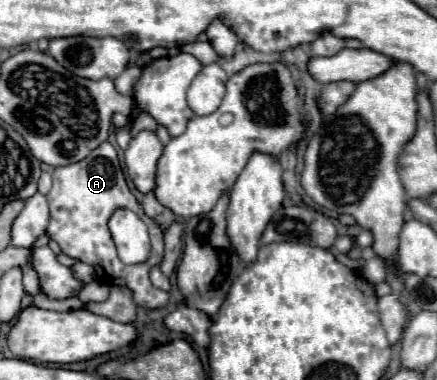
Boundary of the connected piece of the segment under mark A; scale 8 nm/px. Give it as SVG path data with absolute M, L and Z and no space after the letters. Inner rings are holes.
M102 143L86 159L66 165L66 167L56 167L56 171L52 173L52 179L54 179L52 189L46 195L48 203L50 203L50 225L46 231L48 237L54 239L60 245L62 253L66 253L68 257L92 265L96 269L98 279L104 281L106 285L124 285L124 287L132 289L134 301L140 307L146 307L146 309L164 307L168 303L168 293L152 287L152 283L148 279L150 267L158 265L162 259L162 251L164 251L162 231L150 217L144 215L140 203L130 193L130 189L124 181L122 169L118 165L116 149L110 143ZM116 207L126 207L126 209L134 211L148 227L152 251L150 251L150 257L144 261L144 265L124 265L116 257L116 247L110 239L110 231L106 225L110 213Z

